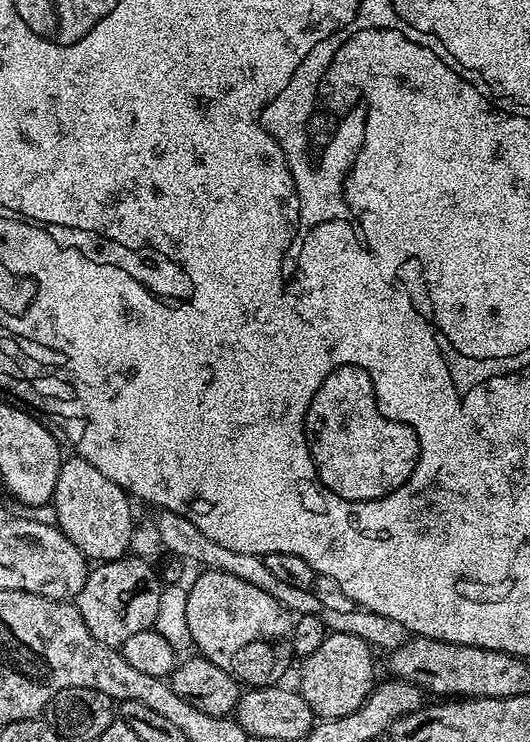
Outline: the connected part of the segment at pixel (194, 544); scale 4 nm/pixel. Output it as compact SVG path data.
M161 511L160 517L155 517L158 532L161 534L161 542L165 549L169 548L176 556L185 556L196 564L204 564L205 569L234 574L234 578L242 578L242 582L250 582L250 586L258 586L258 590L266 590L270 598L274 598L285 610L296 616L319 616L328 632L341 632L342 634L354 634L354 638L362 638L373 649L391 650L402 646L409 639L409 632L402 626L402 622L394 622L394 618L386 618L383 614L374 614L370 610L356 606L347 612L328 610L315 595L312 588L289 586L281 582L270 570L266 570L264 557L254 554L238 554L238 550L230 550L227 546L218 546L214 538L206 538L190 518L182 518L182 514Z

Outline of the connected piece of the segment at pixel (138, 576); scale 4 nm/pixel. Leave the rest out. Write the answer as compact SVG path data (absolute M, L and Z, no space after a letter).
M129 554L121 560L105 560L89 571L86 586L75 598L76 609L82 614L82 622L107 648L119 649L126 638L142 630L152 628L158 614L158 602L162 583L147 559Z

